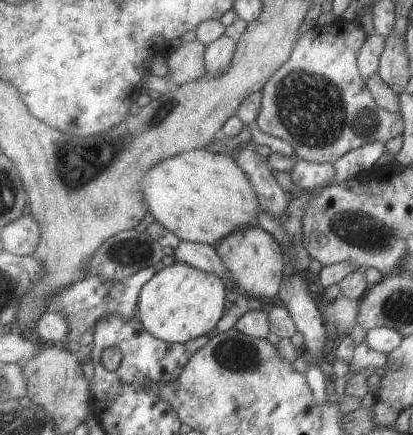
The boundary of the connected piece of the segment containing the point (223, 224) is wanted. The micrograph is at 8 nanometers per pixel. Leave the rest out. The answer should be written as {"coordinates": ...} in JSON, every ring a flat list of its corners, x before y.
{"coordinates":[[206,148,190,150,157,163,146,174,143,190,149,209,162,226,175,233,180,241,200,242,216,245,236,230,259,225,261,203,253,181,238,165,233,154,219,154,207,151]]}

